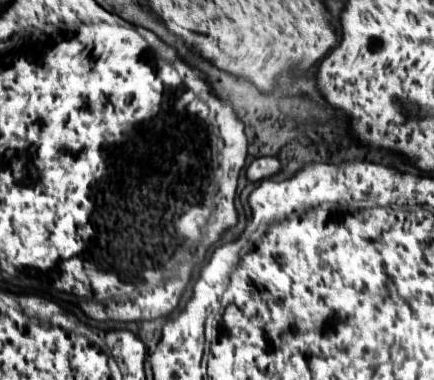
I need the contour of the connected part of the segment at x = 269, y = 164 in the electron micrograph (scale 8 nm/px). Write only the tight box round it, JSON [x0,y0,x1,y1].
[246,157,282,181]

